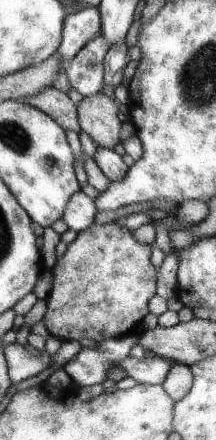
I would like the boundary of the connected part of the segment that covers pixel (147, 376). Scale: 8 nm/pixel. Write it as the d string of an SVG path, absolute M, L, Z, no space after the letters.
M154 356L142 358L126 358L117 365L124 368L128 375L140 384L152 384L153 386L161 386L167 379L168 370L171 369L172 360Z

